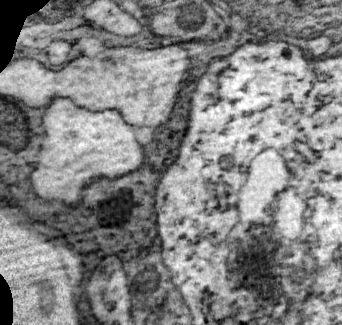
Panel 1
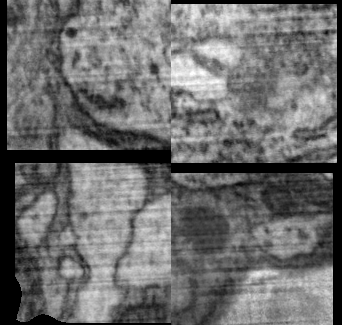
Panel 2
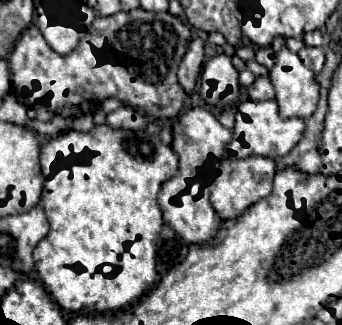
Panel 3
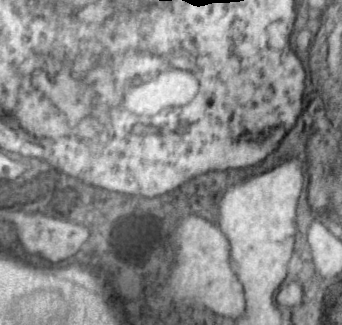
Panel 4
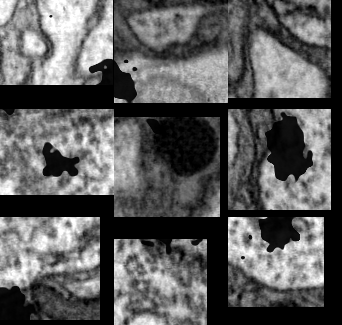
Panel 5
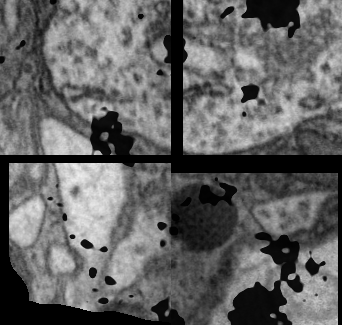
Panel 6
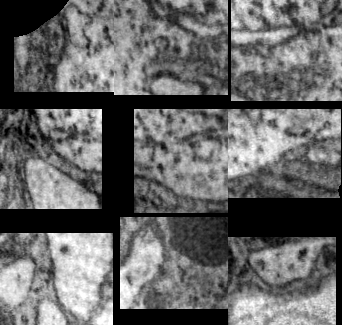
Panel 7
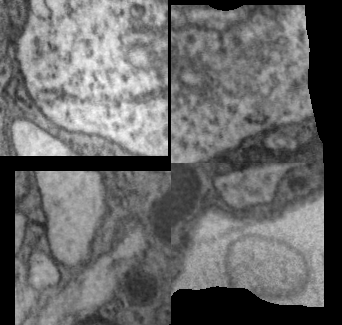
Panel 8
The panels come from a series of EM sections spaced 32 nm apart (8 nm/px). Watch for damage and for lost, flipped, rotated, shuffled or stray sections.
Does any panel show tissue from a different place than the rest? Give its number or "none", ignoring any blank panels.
3

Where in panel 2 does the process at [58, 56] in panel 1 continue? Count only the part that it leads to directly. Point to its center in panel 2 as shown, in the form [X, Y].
[70, 269]

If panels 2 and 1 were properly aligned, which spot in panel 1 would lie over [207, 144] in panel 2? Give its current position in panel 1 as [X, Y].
[194, 203]

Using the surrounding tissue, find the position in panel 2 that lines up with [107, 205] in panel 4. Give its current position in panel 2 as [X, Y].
[233, 200]

